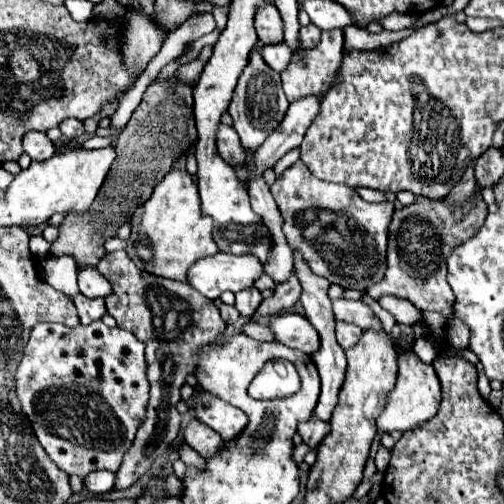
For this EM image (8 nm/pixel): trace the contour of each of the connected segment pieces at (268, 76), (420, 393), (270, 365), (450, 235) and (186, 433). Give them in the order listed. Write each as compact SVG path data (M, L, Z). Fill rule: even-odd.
M255 48L249 56L249 64L245 66L245 70L243 70L243 74L235 86L233 100L229 104L233 128L237 130L241 144L245 148L251 148L251 150L259 148L263 144L263 140L267 138L267 134L271 134L271 130L275 130L279 126L279 122L283 120L283 116L287 112L287 106L289 106L289 102L283 94L279 74L263 62L261 52Z
M403 352L399 356L397 384L387 394L387 404L377 418L377 430L389 432L389 434L395 430L399 430L399 432L415 430L417 426L421 426L423 422L433 418L433 414L439 410L439 402L441 402L441 386L439 386L439 378L435 374L433 366L423 364L413 352Z
M289 360L267 362L265 368L249 384L249 396L255 400L287 398L299 392L301 378Z
M473 162L467 166L463 178L443 200L429 200L417 196L413 204L403 206L393 214L389 224L389 246L387 246L387 270L381 282L371 286L367 294L371 298L379 298L383 294L391 294L395 298L405 298L415 304L419 310L437 310L441 314L453 312L453 290L447 282L447 258L451 250L471 238L487 216L487 204L477 188ZM461 206L471 206L465 216L455 218L455 210Z
M191 420L181 430L181 434L183 434L183 440L191 448L195 448L203 458L213 456L219 450L219 446L223 444L221 436L215 430L211 430L209 426L203 426L203 422L199 422L199 420Z

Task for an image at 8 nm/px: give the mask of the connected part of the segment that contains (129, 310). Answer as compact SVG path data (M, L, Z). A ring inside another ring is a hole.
M123 250L105 254L97 264L97 270L113 284L113 294L105 298L107 312L117 320L119 328L133 332L147 346L145 360L151 398L137 436L127 450L121 468L117 470L115 488L125 490L135 484L141 474L149 472L157 456L161 456L177 438L181 414L175 410L175 404L181 400L179 390L185 384L185 376L195 370L195 350L223 334L225 322L211 300L195 292L185 282L167 280L137 270Z

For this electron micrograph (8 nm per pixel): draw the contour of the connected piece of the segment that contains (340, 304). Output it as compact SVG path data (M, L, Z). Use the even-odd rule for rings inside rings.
M337 298L333 300L333 312L337 320L353 322L361 328L373 328L381 330L379 318L373 314L373 310L363 302L363 300L347 300L347 298Z

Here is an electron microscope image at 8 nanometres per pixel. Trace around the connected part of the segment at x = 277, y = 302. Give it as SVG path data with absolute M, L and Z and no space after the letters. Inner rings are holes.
M293 270L291 278L283 284L277 284L277 288L273 290L273 296L261 302L259 310L255 312L255 318L273 316L273 314L293 308L299 302L299 294L301 294L301 286L299 286L299 278L295 278L295 270Z

